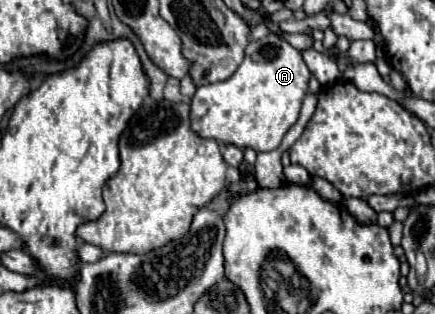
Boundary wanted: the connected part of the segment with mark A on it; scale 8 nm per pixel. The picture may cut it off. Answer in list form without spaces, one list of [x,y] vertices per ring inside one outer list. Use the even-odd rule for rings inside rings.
[[[269,33],[259,41],[251,41],[245,49],[243,63],[227,81],[203,85],[193,95],[193,101],[191,101],[193,131],[197,131],[201,137],[217,139],[221,143],[233,143],[241,149],[251,147],[257,153],[273,151],[279,147],[289,127],[295,125],[301,111],[303,97],[307,95],[307,89],[309,89],[309,79],[311,79],[311,71],[307,69],[301,53],[295,47],[291,47],[285,39]]]

